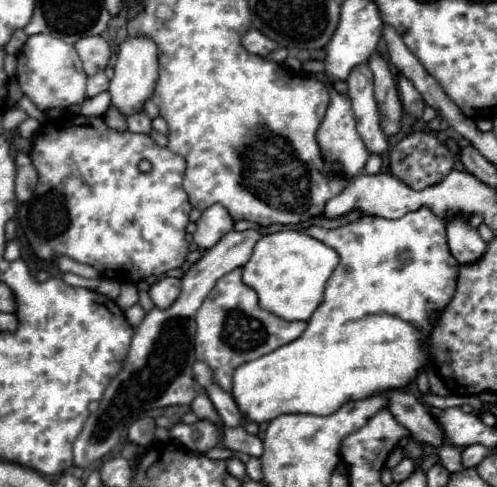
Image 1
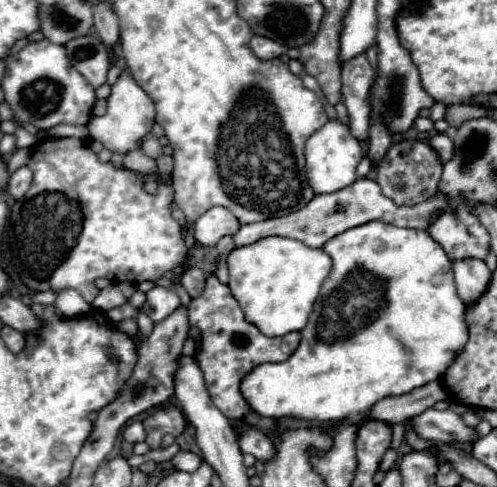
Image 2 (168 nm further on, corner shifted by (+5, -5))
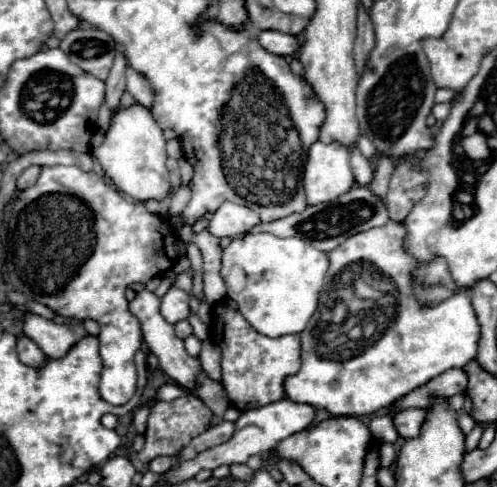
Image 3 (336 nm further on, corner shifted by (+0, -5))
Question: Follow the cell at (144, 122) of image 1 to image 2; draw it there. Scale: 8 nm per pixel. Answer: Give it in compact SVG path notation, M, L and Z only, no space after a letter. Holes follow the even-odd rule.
M148 134L148 136L144 138L142 150L144 150L146 156L150 156L150 158L154 158L154 160L156 160L158 156L162 156L162 146L158 144L158 138L156 138L154 134Z

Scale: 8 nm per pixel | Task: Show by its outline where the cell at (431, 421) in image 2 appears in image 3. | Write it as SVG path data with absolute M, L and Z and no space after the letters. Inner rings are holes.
M401 410L399 414L395 414L393 422L403 438L417 438L425 422L425 416L427 410Z

